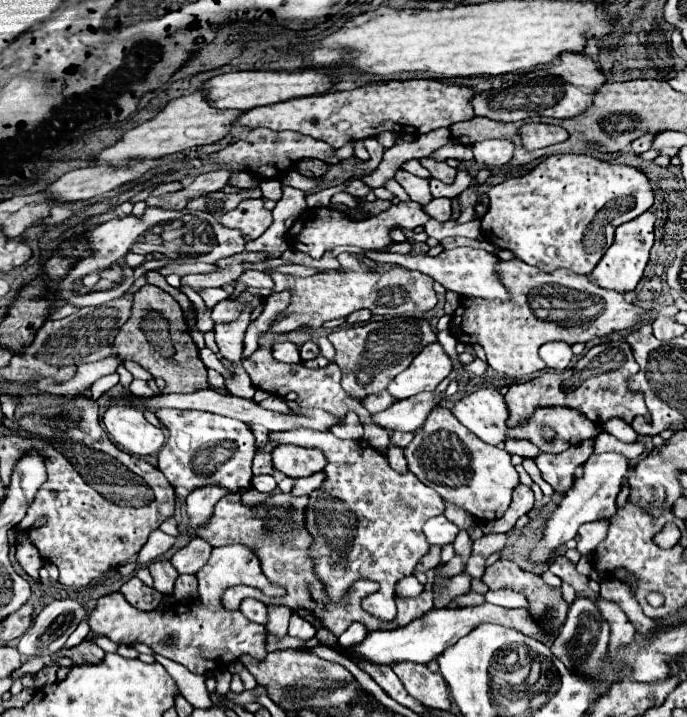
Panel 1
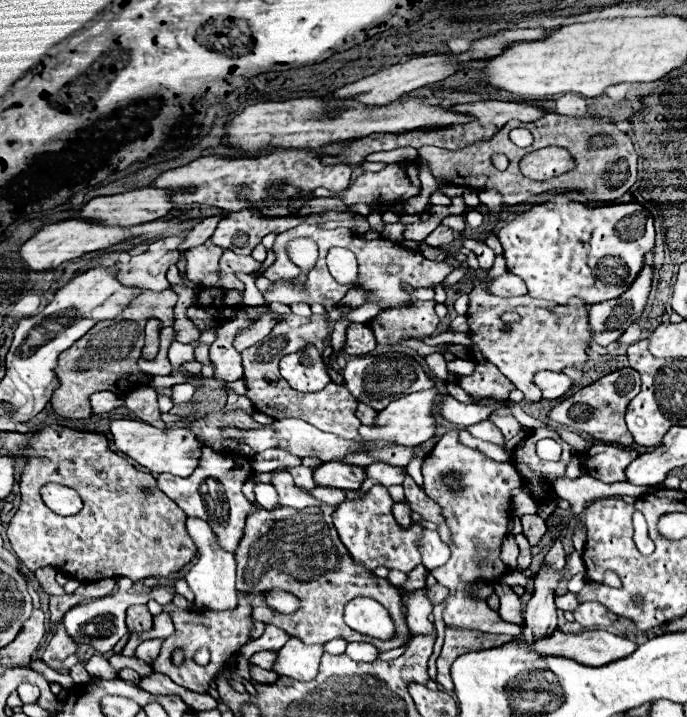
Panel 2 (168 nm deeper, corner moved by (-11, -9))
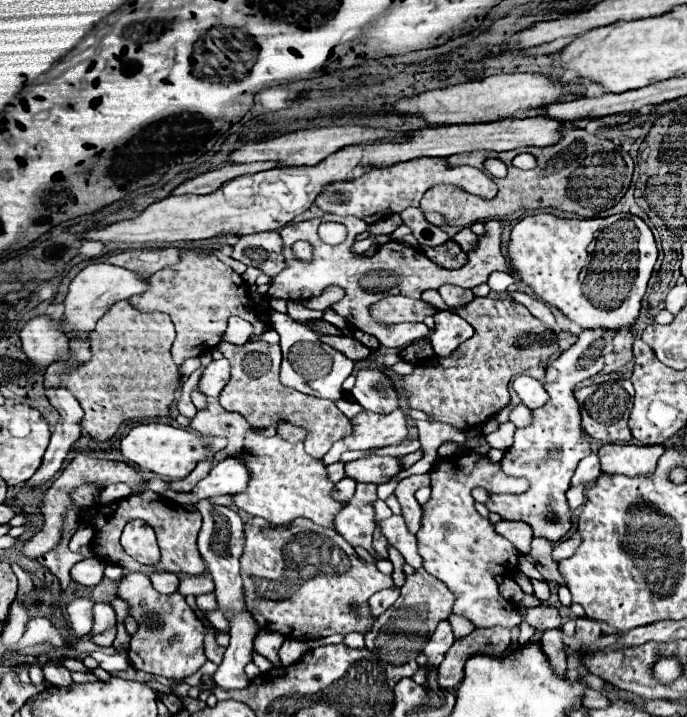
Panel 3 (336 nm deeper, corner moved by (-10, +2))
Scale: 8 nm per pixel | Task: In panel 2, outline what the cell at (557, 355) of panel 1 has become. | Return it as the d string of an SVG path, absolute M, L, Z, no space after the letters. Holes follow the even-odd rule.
M539 372L535 374L535 386L541 390L543 400L557 402L571 388L571 378L563 372Z

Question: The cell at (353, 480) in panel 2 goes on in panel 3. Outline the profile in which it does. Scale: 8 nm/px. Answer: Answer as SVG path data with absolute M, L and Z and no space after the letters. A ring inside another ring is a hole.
M362 457L356 461L348 461L344 467L346 475L354 481L366 481L366 483L384 483L392 475L400 471L400 463L396 457Z

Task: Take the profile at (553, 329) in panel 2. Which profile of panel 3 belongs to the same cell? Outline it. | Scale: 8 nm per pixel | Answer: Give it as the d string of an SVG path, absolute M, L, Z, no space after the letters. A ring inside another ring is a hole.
M506 421L506 423L500 425L498 431L486 435L486 439L488 439L488 445L490 445L490 447L496 447L496 449L506 451L506 449L512 445L514 433L516 433L516 425L512 425L512 421Z

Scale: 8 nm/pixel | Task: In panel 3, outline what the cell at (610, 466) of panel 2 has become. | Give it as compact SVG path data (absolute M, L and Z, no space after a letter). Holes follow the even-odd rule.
M604 443L598 449L602 473L626 475L626 477L650 477L656 471L658 459L664 453L664 445L634 445L634 443Z

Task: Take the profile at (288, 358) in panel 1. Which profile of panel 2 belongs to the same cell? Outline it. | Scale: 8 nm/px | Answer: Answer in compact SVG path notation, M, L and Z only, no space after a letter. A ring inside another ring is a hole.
M313 346L285 356L279 364L279 372L297 392L317 392L331 382L321 352Z

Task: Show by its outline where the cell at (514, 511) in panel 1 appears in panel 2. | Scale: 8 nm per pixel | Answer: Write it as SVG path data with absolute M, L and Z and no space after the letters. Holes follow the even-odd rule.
M531 514L531 516L523 516L521 524L523 524L523 536L527 538L529 546L531 548L537 546L541 542L541 538L545 536L545 532L547 532L545 520L539 514Z

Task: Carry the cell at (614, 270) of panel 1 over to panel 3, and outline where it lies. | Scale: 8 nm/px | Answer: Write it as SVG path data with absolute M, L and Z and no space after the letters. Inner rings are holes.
M584 329L578 335L576 343L548 365L544 381L546 381L550 399L544 407L534 411L532 425L516 431L512 447L504 453L504 459L500 461L502 471L506 475L526 477L530 483L530 489L524 493L492 495L486 507L490 511L498 511L504 519L520 519L530 523L534 529L534 537L546 537L550 541L556 541L570 531L572 513L564 493L570 487L570 477L574 475L578 461L590 453L590 443L582 435L578 403L572 391L576 383L596 375L604 367L604 359L614 347L614 337L616 333L612 331L606 333L606 329ZM550 511L556 515L556 521L548 519Z

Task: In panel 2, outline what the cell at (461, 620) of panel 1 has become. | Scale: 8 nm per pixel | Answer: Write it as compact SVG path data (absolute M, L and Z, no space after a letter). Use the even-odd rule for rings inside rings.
M555 630L551 638L535 642L535 650L539 654L569 658L585 666L603 666L611 660L621 660L621 656L631 656L635 648L635 642L623 636L609 634L605 630L589 630L577 636Z

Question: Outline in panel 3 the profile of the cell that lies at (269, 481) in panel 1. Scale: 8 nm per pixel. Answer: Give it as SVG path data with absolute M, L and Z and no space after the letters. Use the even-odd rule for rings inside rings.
M228 457L222 463L214 465L208 477L198 481L194 487L194 495L180 497L176 503L194 505L198 497L216 497L224 493L242 493L248 483L248 465L242 465L238 457Z

